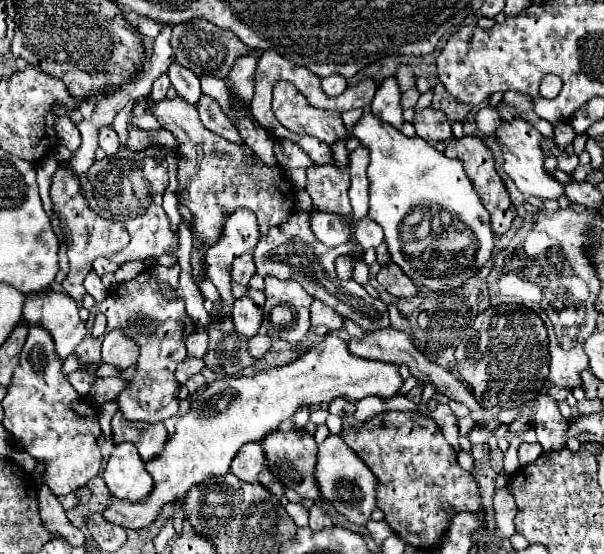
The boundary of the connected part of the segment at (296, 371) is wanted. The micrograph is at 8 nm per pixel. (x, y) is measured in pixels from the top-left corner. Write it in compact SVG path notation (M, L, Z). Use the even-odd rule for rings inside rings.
M326 334L324 340L314 346L312 350L308 350L306 354L302 354L300 358L296 358L290 364L278 366L278 368L268 368L262 370L254 376L228 376L222 380L214 380L208 384L208 388L200 394L200 398L192 404L192 408L178 418L176 422L176 432L174 436L166 442L166 448L162 450L162 454L158 454L154 460L146 462L146 470L152 474L154 478L154 490L148 496L146 502L122 502L118 498L112 498L110 506L104 512L104 518L124 526L124 528L146 528L148 524L152 524L158 518L158 512L164 504L176 500L182 500L186 496L186 492L190 490L192 484L200 484L210 476L222 476L228 472L230 462L234 460L234 454L246 444L246 442L254 442L254 440L262 440L266 438L266 434L270 434L270 430L278 430L278 426L284 420L290 420L298 408L302 406L312 406L312 404L320 404L320 402L330 402L336 396L346 396L350 400L362 400L368 394L380 394L380 396L394 396L400 388L402 388L404 380L398 372L398 366L390 364L390 362L380 362L380 360L366 360L366 358L358 358L352 356L346 348L346 342L334 334Z

